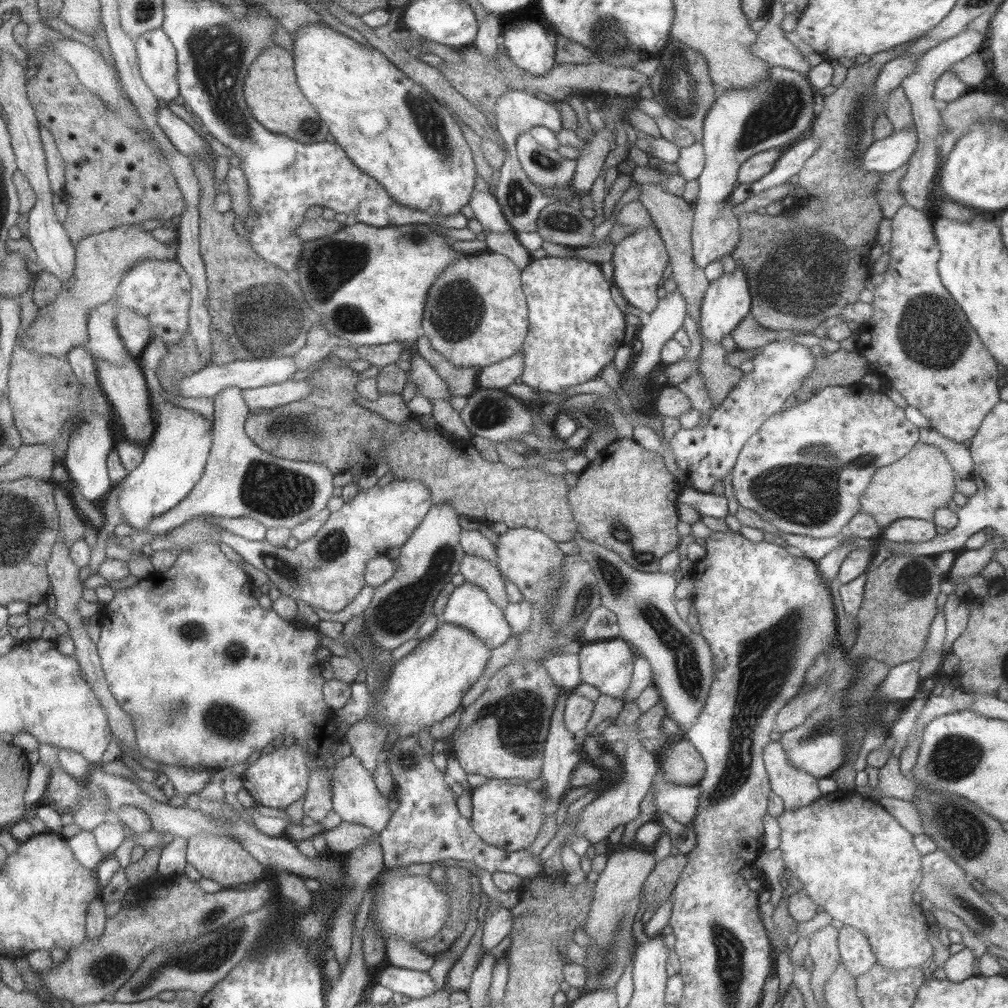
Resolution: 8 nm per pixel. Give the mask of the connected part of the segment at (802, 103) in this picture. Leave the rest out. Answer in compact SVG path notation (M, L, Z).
M780 66L770 68L766 80L758 84L741 89L724 89L718 93L706 113L703 126L705 165L703 173L697 178L699 195L693 203L695 219L691 232L695 266L705 269L712 261L731 254L738 244L739 219L732 212L734 206L725 202L735 190L741 164L758 152L785 149L797 137L809 133L819 103L819 91L810 84L806 75Z

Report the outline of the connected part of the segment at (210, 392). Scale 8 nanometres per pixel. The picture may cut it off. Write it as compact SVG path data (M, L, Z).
M293 355L254 360L234 360L228 364L207 364L202 370L179 382L179 396L194 398L199 396L215 397L228 387L242 390L280 384L292 378L299 368Z

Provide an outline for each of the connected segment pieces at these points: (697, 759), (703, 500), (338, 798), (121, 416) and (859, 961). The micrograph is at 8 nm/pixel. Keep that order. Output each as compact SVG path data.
M685 738L663 749L660 768L664 778L679 785L696 785L706 772L706 762L699 750Z
M689 486L682 489L682 494L678 496L678 504L690 506L701 518L709 516L724 519L729 511L729 502L725 496L700 493Z
M350 754L344 756L342 760L336 760L331 768L329 781L333 790L333 810L342 817L343 821L367 826L375 833L384 830L393 813L388 808L389 799L384 799L380 794L372 779L372 773L360 764L356 756Z
M131 355L123 364L110 364L99 356L94 358L102 392L107 396L115 415L122 424L124 438L130 442L147 444L154 434L155 421L151 411L151 393L148 391L140 358Z
M839 926L838 946L842 965L855 980L876 965L877 959L869 940L853 926Z

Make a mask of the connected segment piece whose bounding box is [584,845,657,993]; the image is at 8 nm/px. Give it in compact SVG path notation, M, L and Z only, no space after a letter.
M624 845L622 850L606 855L608 855L606 867L594 883L595 895L584 926L584 930L591 938L591 946L585 948L587 954L584 964L586 968L584 992L586 993L596 990L615 990L625 968L632 960L634 949L632 954L628 949L630 944L637 945L633 938L634 915L640 908L641 888L657 863L654 848L642 850Z

